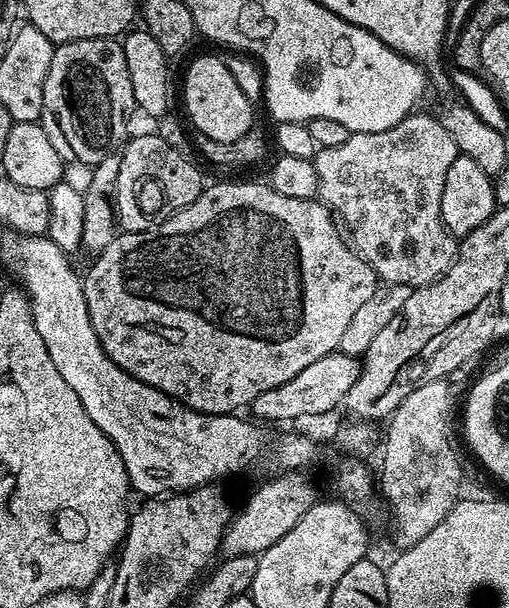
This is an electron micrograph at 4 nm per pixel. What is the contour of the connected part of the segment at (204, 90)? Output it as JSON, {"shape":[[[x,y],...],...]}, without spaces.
{"shape":[[[197,57],[185,73],[185,109],[201,137],[223,143],[239,139],[254,128],[253,105],[237,77],[217,57]]]}

